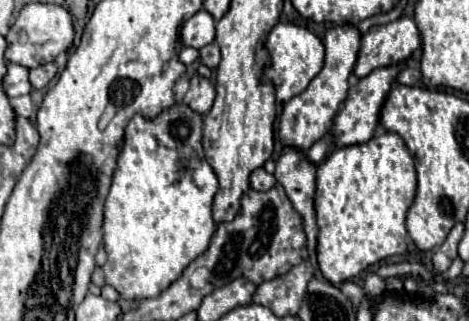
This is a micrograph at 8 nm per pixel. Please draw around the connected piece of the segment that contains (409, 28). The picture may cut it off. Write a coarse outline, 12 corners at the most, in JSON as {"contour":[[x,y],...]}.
{"contour":[[415,20],[373,26],[355,76],[407,62],[421,48]]}

